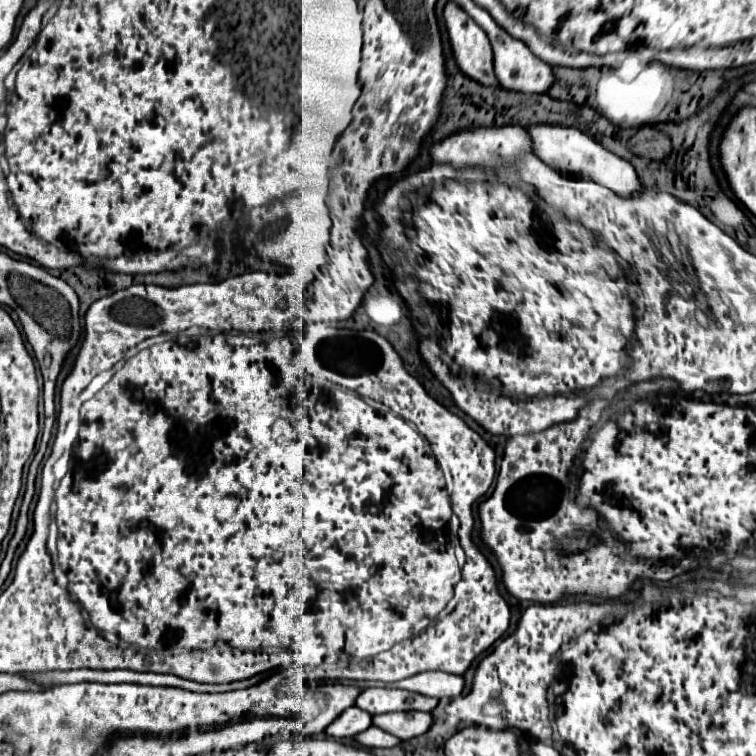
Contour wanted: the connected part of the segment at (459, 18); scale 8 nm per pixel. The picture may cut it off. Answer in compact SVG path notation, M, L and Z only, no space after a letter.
M454 1L446 3L444 21L460 71L482 85L498 85L488 35Z

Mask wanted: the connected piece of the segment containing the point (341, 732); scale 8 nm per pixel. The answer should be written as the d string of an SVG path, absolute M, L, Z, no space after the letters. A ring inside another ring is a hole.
M348 707L326 727L324 733L334 739L344 739L344 737L354 737L356 733L366 731L370 725L372 725L370 713L366 713L358 707Z

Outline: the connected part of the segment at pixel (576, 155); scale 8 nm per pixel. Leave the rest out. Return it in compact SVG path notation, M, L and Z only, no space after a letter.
M534 123L526 127L526 133L532 143L532 153L542 159L546 165L562 173L564 177L578 177L578 179L592 179L600 185L606 185L608 189L614 189L614 193L630 193L630 189L640 189L640 181L636 177L634 167L604 149L600 143L596 143L590 135L582 133L576 127L562 127L562 125L546 125L546 123Z

